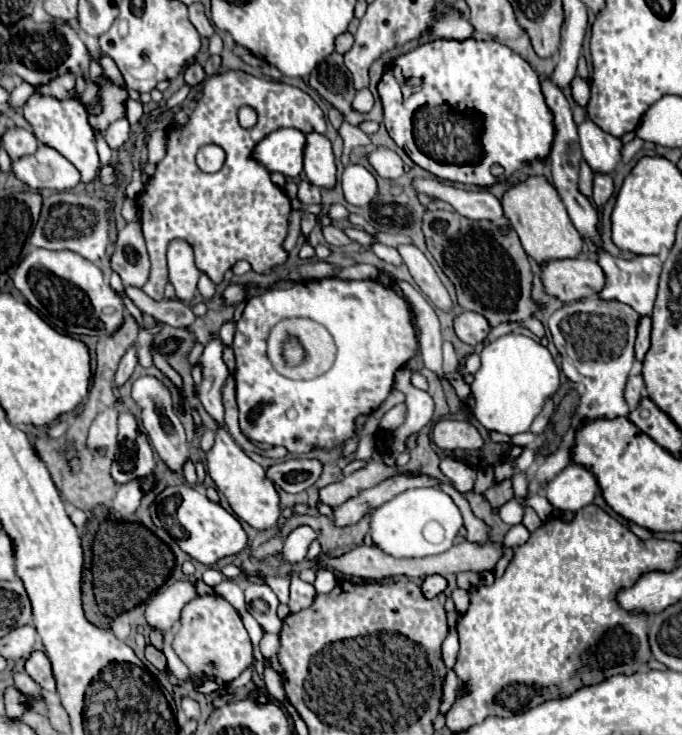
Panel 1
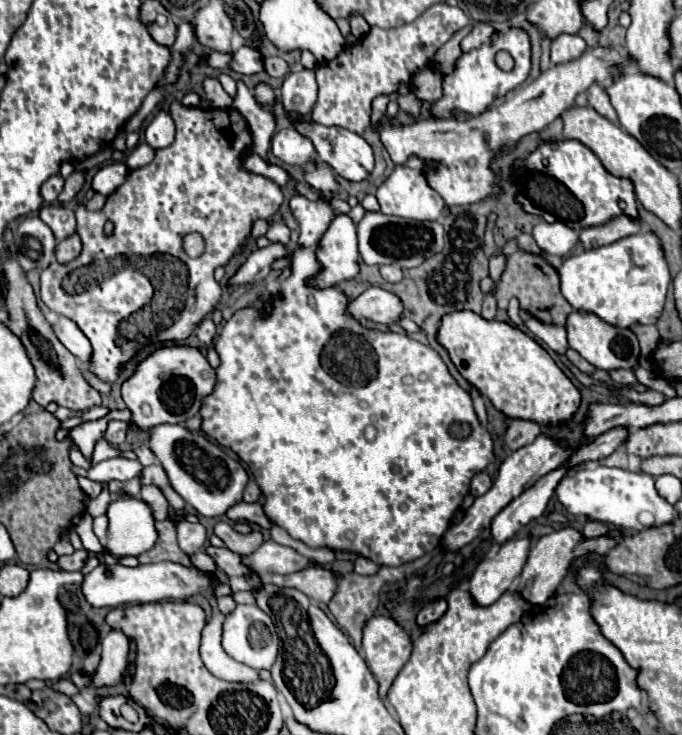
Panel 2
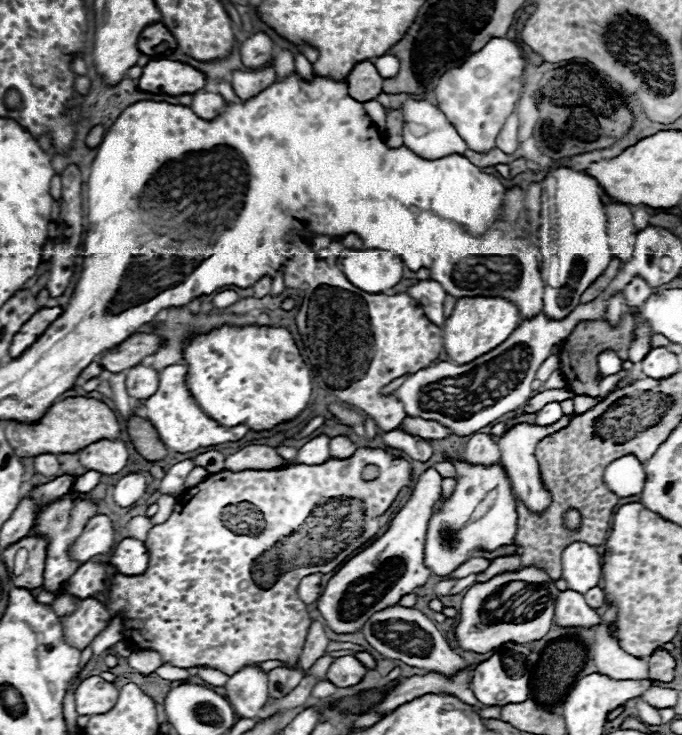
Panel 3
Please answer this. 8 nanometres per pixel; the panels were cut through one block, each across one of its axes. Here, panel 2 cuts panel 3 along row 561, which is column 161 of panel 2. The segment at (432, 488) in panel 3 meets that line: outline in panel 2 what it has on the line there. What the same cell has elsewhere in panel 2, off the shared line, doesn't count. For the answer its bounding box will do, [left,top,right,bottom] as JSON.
[122,346,216,430]

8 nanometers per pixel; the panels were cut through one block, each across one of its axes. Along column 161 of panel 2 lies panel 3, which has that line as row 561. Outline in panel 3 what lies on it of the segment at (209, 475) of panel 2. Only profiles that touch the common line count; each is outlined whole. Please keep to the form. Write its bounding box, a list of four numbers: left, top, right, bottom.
[424,462,516,576]

